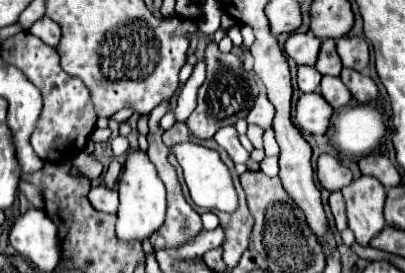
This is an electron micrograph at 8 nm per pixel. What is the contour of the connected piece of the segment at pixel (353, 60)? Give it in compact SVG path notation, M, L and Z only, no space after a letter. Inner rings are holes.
M344 36L336 44L338 44L338 54L342 58L344 68L362 72L368 66L368 44L364 38Z

